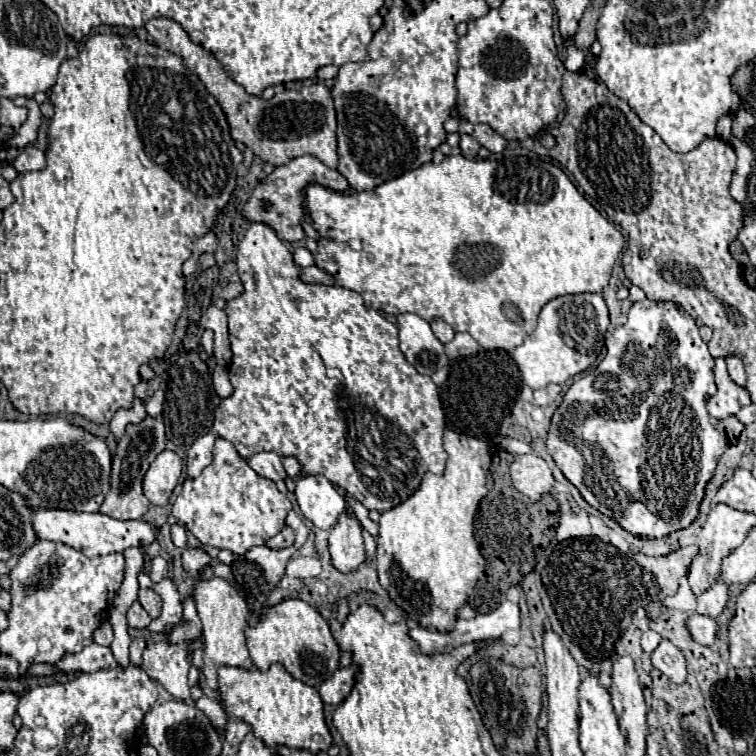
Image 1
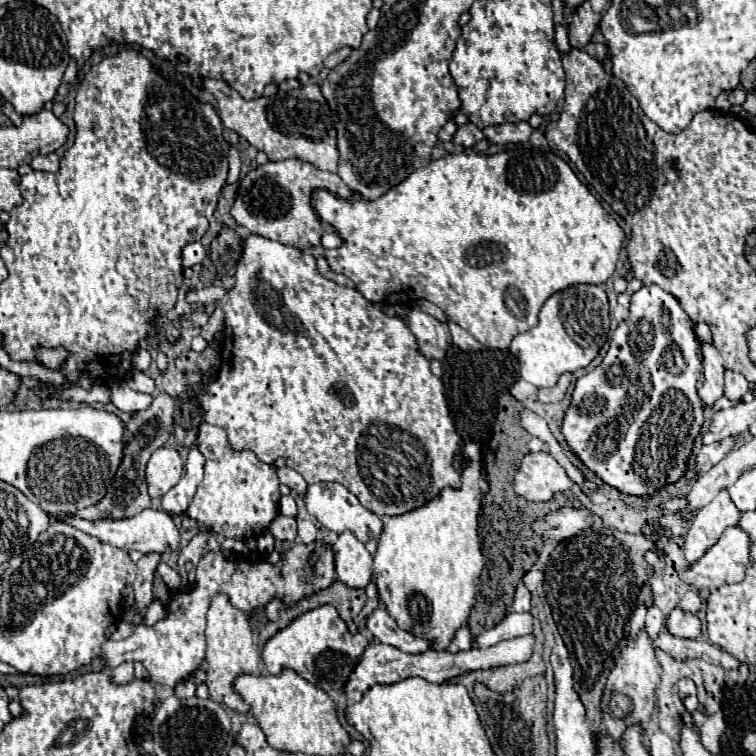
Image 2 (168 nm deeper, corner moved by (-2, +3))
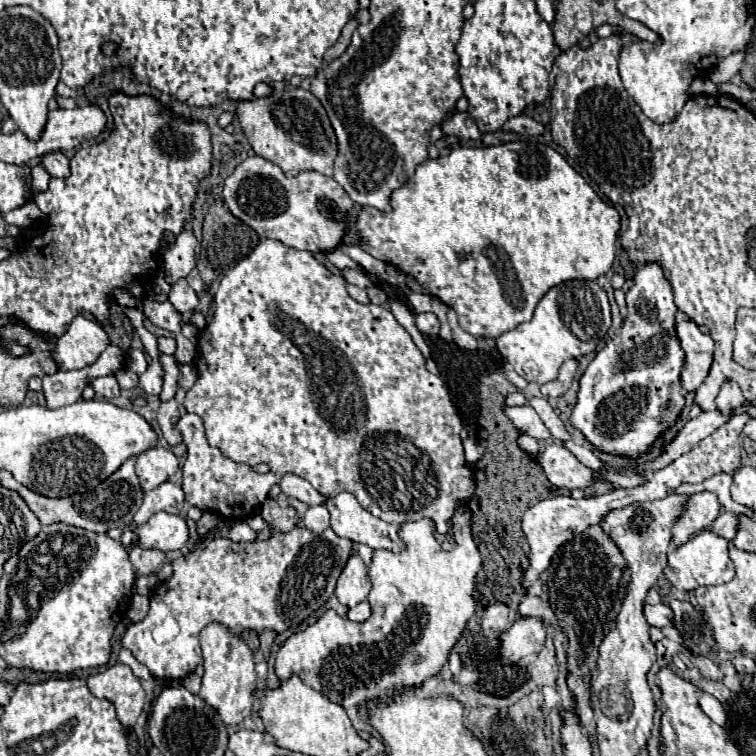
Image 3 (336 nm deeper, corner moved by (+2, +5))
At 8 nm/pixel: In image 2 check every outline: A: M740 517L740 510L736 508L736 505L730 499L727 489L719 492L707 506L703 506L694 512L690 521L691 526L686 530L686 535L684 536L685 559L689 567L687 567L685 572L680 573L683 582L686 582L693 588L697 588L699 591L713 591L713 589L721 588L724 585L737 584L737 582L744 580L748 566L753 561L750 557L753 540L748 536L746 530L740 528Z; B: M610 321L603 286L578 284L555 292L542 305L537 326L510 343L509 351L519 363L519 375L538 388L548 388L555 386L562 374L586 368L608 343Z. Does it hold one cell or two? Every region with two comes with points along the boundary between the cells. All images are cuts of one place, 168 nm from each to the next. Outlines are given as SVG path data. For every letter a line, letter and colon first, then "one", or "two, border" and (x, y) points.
A: two, border (738, 525), (728, 527), (689, 567)
B: one

